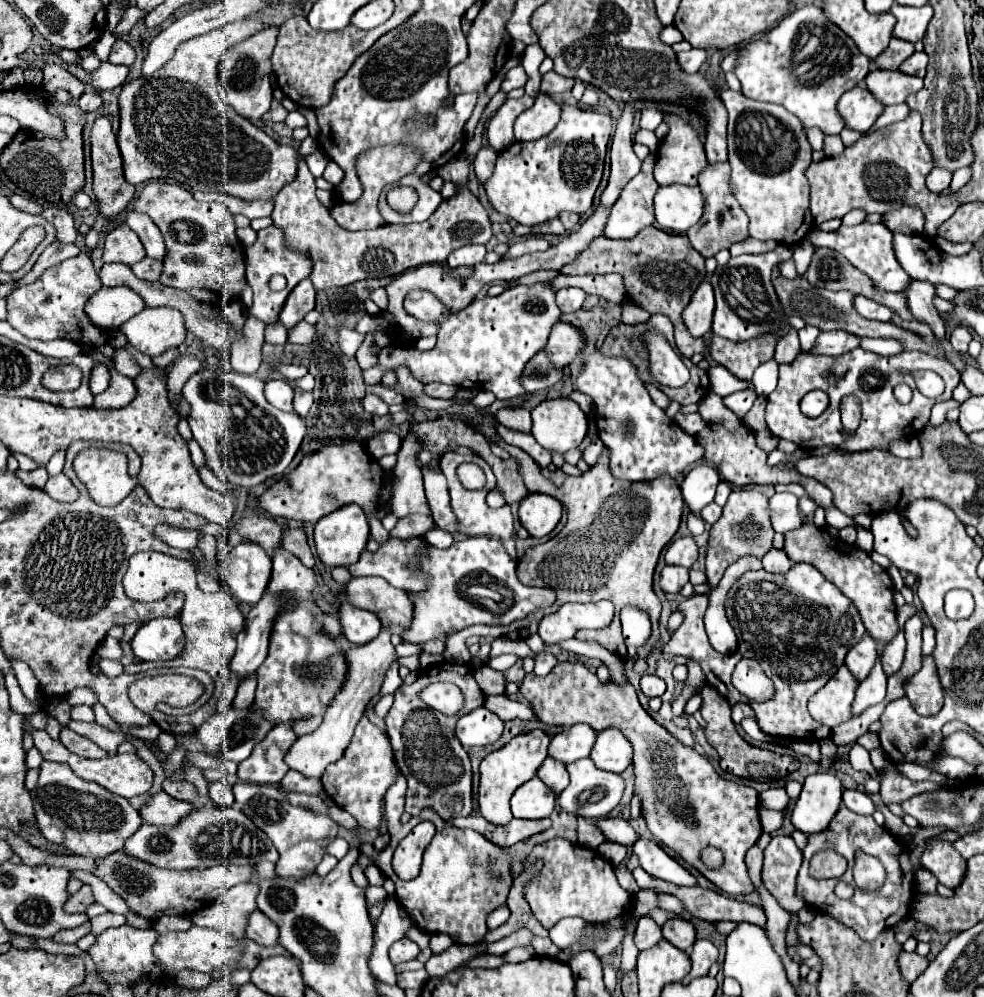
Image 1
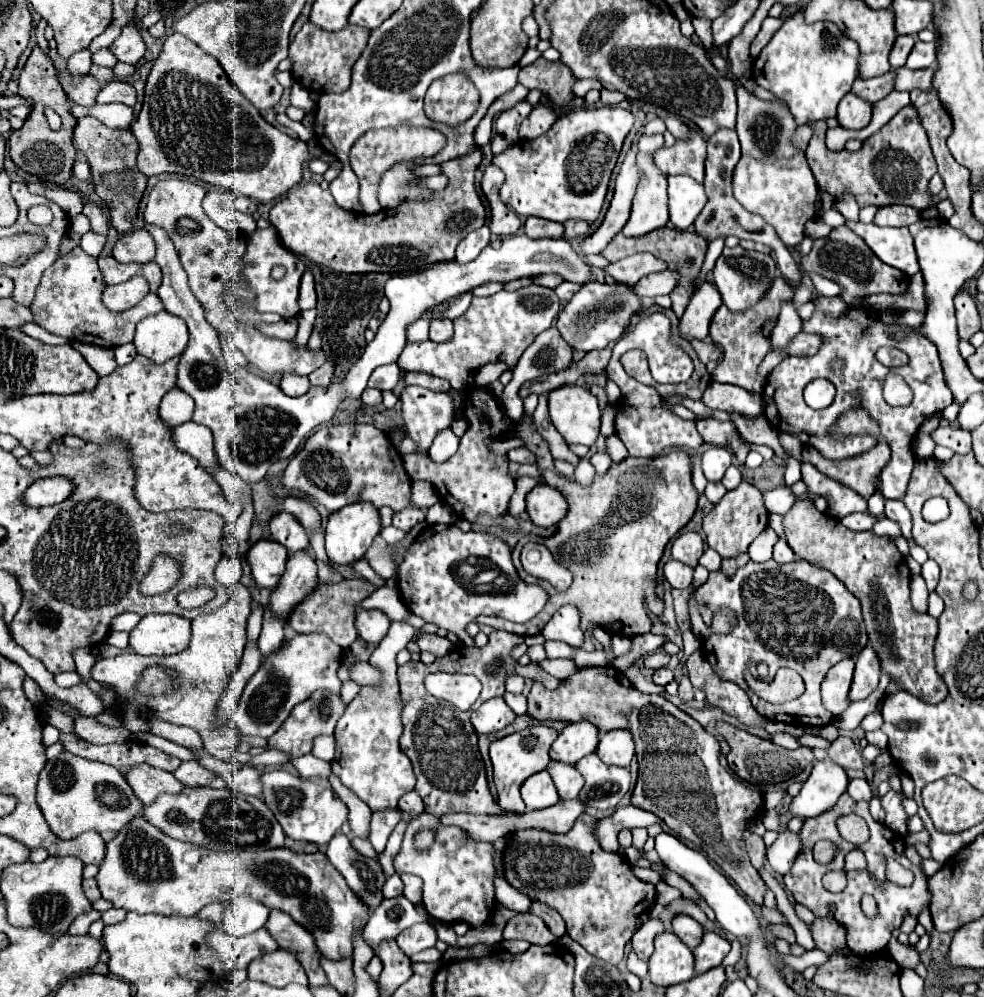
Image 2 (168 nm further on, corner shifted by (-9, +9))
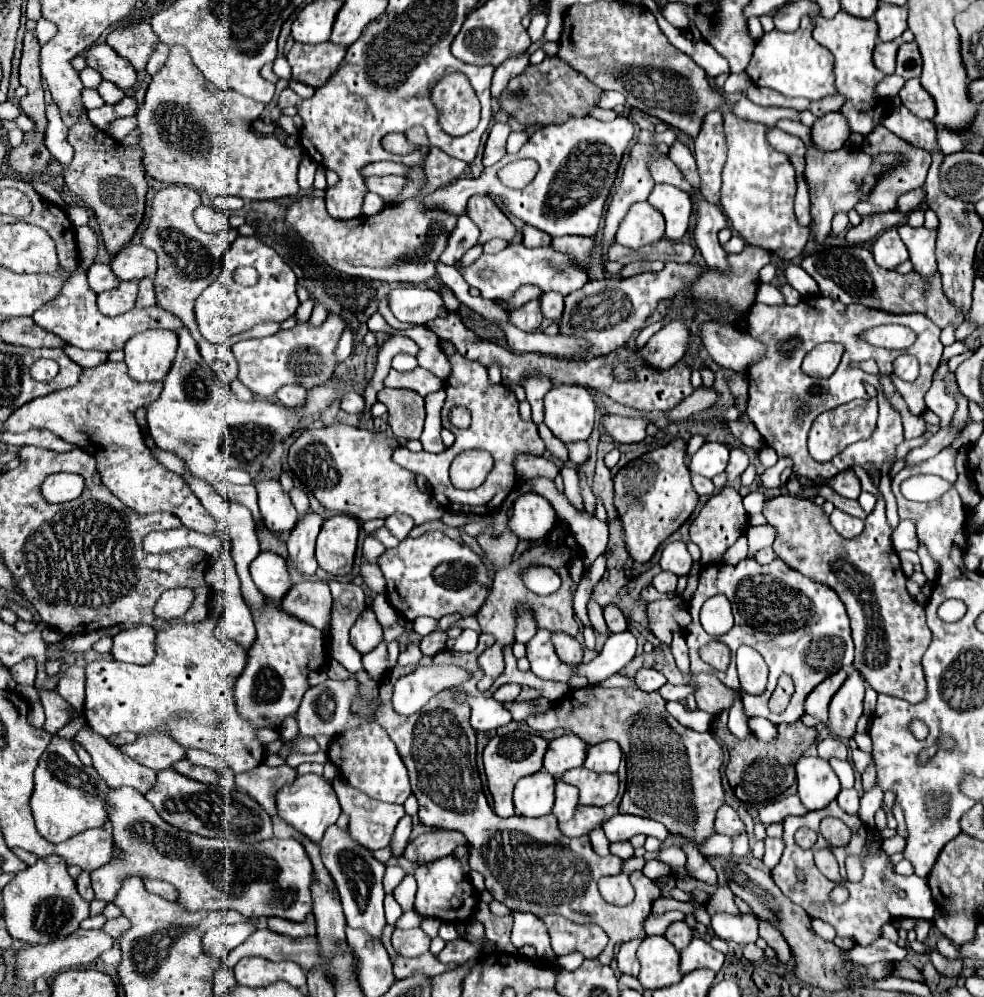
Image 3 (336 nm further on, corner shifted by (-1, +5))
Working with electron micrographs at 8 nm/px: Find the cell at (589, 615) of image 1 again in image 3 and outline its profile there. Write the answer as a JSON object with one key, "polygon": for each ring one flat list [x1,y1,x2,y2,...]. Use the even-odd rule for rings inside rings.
{"polygon":[[554,632,552,646,562,662,566,662,566,664,580,664,582,662,582,646,578,644,576,638,566,636,564,632]]}

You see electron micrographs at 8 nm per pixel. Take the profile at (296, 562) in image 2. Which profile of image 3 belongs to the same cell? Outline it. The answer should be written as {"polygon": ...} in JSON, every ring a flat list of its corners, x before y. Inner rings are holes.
{"polygon":[[312,512,304,520,296,524,296,528,290,532,286,544,288,544,288,570,298,576,304,574,316,574,318,562,314,556,314,542,318,536,318,530,322,526,322,518]]}

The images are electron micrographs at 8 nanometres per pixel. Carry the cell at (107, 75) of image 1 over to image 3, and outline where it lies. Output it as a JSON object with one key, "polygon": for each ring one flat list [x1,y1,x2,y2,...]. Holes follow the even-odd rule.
{"polygon":[[102,80,100,86,98,86,98,92,100,92,100,96,104,98,106,104,116,104,118,100,124,98,122,88,118,88,116,84,110,84,110,80]]}

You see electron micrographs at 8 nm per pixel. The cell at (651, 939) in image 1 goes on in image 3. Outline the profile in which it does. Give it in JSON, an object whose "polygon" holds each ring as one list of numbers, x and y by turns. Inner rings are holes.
{"polygon":[[628,940,626,944,620,946,616,962,618,962,618,968,620,968,622,974,638,976,640,964,638,964,638,958,636,958,636,950,638,950,640,944,642,944,642,940]]}

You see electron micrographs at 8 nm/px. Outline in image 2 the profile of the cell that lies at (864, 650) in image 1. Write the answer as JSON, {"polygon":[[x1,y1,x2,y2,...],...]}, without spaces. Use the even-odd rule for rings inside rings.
{"polygon":[[864,648,858,658,856,658,856,670,854,670,854,680,850,686,850,702,858,702,868,698,876,686,878,686,878,678,880,678,880,664,878,664,878,656,874,656,872,648]]}

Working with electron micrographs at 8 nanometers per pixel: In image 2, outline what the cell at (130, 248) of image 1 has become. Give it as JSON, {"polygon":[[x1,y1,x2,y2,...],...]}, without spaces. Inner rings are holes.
{"polygon":[[134,230,134,232,128,232,124,234,116,246,114,246,114,258,118,262,124,262,124,264,146,264,146,262,152,262,154,260,154,254,156,254,156,244,154,244,154,238,150,236,148,230]]}

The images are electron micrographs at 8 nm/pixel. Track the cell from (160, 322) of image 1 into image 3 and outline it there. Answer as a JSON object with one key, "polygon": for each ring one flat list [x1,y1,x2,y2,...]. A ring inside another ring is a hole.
{"polygon":[[154,328,132,336,124,346,128,374,138,382,164,380,176,356,176,348,176,332]]}

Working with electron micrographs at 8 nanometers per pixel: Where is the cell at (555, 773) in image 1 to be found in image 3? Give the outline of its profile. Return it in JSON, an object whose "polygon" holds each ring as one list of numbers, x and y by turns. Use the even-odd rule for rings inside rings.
{"polygon":[[556,780,556,802,552,808,554,816,558,820,570,820,576,806,578,806,578,788,562,780]]}

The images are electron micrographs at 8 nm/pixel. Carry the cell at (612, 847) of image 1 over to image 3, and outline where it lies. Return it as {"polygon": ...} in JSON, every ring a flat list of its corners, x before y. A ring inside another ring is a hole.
{"polygon":[[614,842,614,844,610,846,610,850,612,850,614,856,618,856,618,858,622,858,622,860,628,860,628,858,634,856,634,848,632,848,630,842]]}

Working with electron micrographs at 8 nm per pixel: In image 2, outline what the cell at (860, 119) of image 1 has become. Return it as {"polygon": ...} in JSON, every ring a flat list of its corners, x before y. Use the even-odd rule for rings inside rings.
{"polygon":[[848,92,838,104,836,120,846,130,860,130,870,122,870,118,872,118,872,106,866,100,854,96,852,92]]}

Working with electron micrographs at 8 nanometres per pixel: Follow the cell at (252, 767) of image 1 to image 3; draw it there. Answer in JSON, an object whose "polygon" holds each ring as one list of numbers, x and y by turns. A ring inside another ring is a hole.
{"polygon":[[326,680,324,684,318,684,314,688,310,688,304,698,302,704,296,712,296,722,298,722,298,730,302,736,306,738,314,738,318,734,326,734,326,736,336,736,338,732,356,728,362,720,356,718,354,714,350,714,350,704,352,704,352,694,356,690,356,680,346,680,346,682,336,682,336,680]]}

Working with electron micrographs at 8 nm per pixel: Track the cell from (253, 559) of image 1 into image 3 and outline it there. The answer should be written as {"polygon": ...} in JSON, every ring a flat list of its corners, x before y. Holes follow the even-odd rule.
{"polygon":[[260,552,250,564,250,574,252,574,256,588,266,598,282,600,282,596,292,586,292,578,288,574,286,560,274,552]]}

